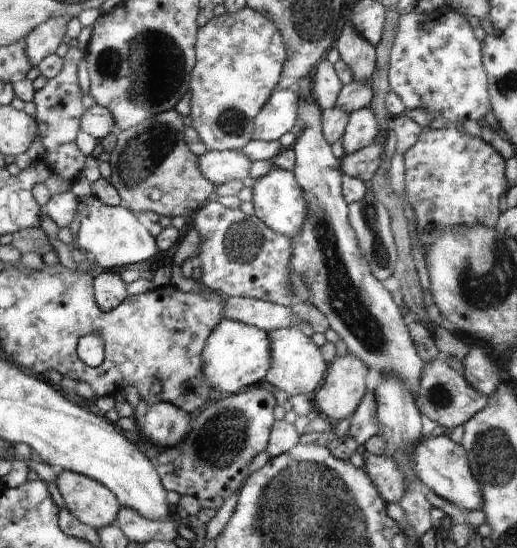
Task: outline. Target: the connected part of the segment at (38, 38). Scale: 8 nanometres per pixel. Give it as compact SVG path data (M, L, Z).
M50 17L26 37L26 54L31 65L39 65L47 55L55 54L65 37L69 17Z

